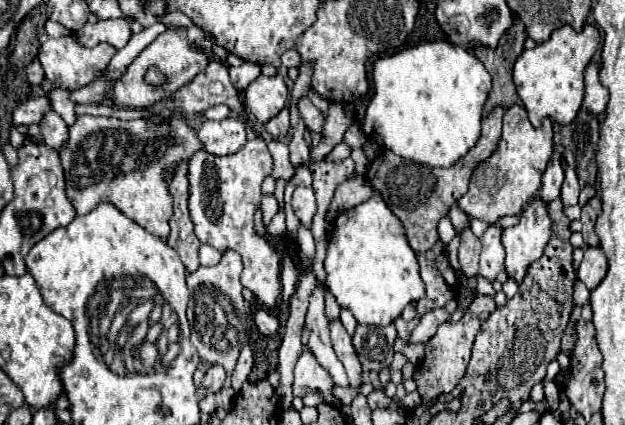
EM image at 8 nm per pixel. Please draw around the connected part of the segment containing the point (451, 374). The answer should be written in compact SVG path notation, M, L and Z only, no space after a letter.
M481 296L471 302L469 310L465 312L465 316L455 322L455 324L441 324L437 328L437 334L425 344L425 358L421 362L421 368L417 368L417 374L415 374L415 382L417 382L417 388L419 388L419 394L425 402L429 400L435 400L439 398L441 394L449 394L457 384L459 380L463 378L465 374L465 368L469 364L469 356L471 356L471 346L473 346L473 340L481 328L481 322L487 320L487 316L491 312L495 312L495 302L491 296Z

